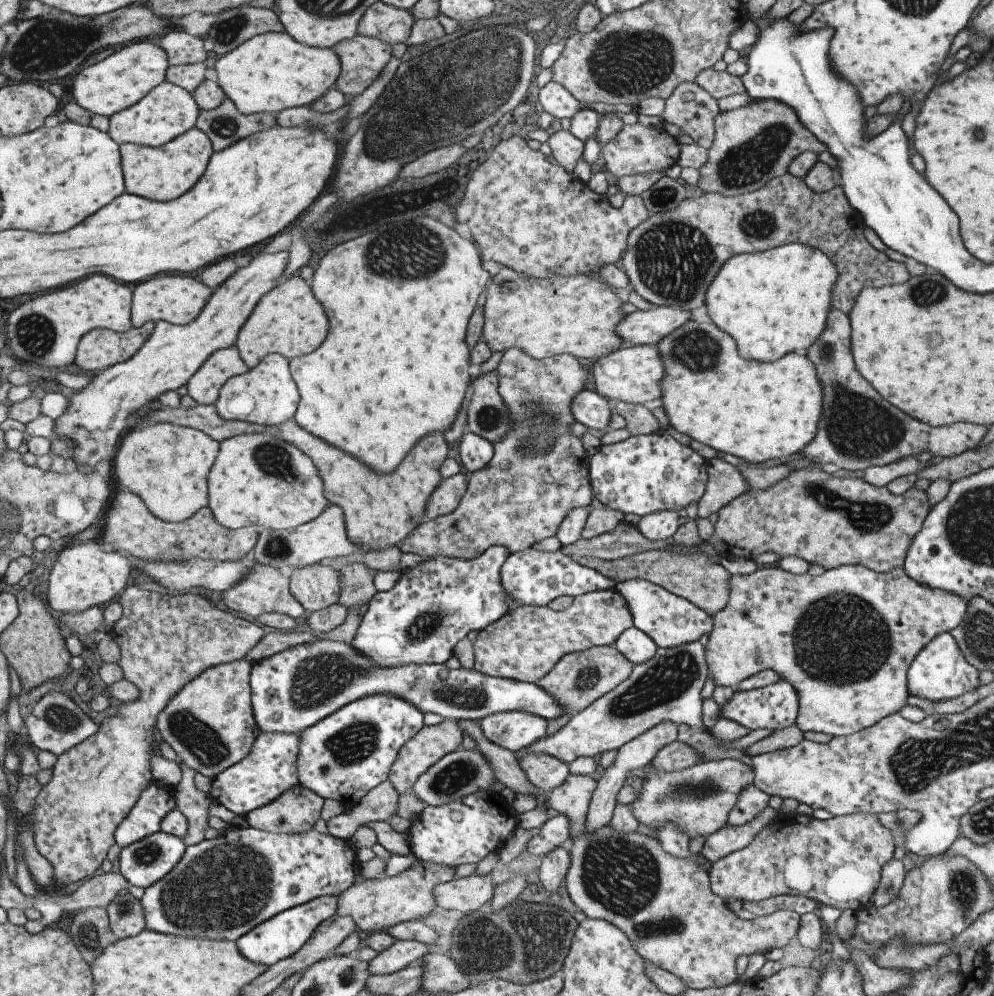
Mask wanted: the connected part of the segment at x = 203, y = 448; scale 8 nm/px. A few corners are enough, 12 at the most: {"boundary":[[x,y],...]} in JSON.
{"boundary":[[143,421],[118,441],[117,488],[178,523],[208,503],[219,443]]}

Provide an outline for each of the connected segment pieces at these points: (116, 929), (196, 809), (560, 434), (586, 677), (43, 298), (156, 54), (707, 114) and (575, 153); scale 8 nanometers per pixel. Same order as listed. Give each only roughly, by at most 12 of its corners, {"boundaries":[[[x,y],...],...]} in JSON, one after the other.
{"boundaries":[[[115,895],[105,910],[116,940],[144,929],[140,900]],[[178,759],[180,779],[172,791],[186,820],[181,840],[203,840],[213,800],[194,785],[194,770]],[[502,352],[513,430],[400,552],[470,561],[556,533],[592,496],[568,431],[583,366]],[[614,645],[567,653],[534,683],[562,708],[550,737],[632,671]],[[87,276],[15,308],[11,352],[29,364],[74,362],[91,329],[124,333],[131,290]],[[124,45],[81,70],[72,100],[110,117],[163,81],[166,52]],[[695,81],[664,100],[663,123],[707,150],[717,101]],[[568,130],[548,136],[553,160],[573,176],[584,143]]]}

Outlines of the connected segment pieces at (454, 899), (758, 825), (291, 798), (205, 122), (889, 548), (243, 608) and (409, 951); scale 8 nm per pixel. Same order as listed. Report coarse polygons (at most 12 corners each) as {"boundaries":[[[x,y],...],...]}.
{"boundaries":[[[472,874],[436,884],[434,904],[464,914],[492,897],[498,876]],[[767,806],[741,827],[705,838],[700,854],[714,863],[745,848],[775,818]],[[297,784],[244,817],[272,833],[314,828],[323,801]],[[225,97],[200,110],[194,127],[217,152],[277,124],[272,113],[242,115]],[[795,469],[717,511],[720,557],[902,568],[928,513]],[[255,562],[222,590],[223,604],[255,618],[275,611],[301,623],[306,613],[288,578]],[[395,939],[366,962],[369,975],[391,974],[422,958],[422,942]]]}

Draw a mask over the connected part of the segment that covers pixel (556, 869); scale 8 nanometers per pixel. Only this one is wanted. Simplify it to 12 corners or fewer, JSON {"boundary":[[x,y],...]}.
{"boundary":[[560,845],[542,856],[538,879],[556,891],[570,863]]}

